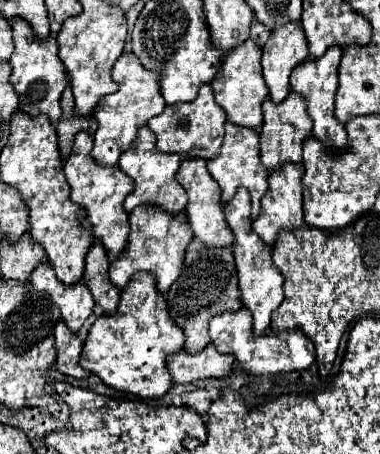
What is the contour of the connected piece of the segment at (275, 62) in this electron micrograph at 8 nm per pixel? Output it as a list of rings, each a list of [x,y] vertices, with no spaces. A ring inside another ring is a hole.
[[[288,23],[272,31],[262,51],[262,71],[274,103],[280,103],[284,97],[288,97],[288,77],[294,67],[306,61],[306,57],[308,45],[304,43],[304,31],[300,31],[300,23]]]

